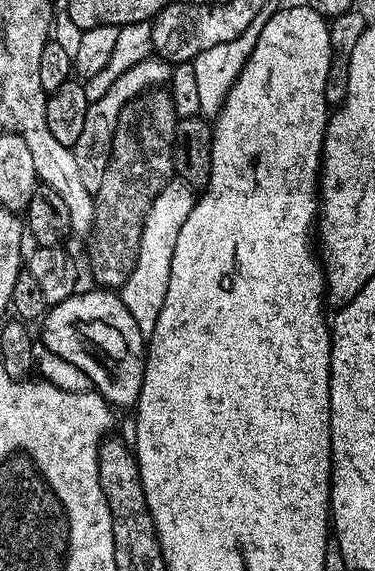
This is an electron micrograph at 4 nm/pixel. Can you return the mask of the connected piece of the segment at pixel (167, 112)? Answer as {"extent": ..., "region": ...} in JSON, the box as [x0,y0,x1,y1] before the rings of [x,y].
{"extent":[94,87,179,290],"region":[[[158,87],[143,92],[123,110],[110,165],[104,173],[104,181],[98,193],[94,194],[99,257],[94,265],[94,277],[99,286],[107,289],[117,290],[128,279],[138,258],[146,212],[154,196],[175,176],[174,136],[179,118],[174,117],[174,105],[166,91]]]}

